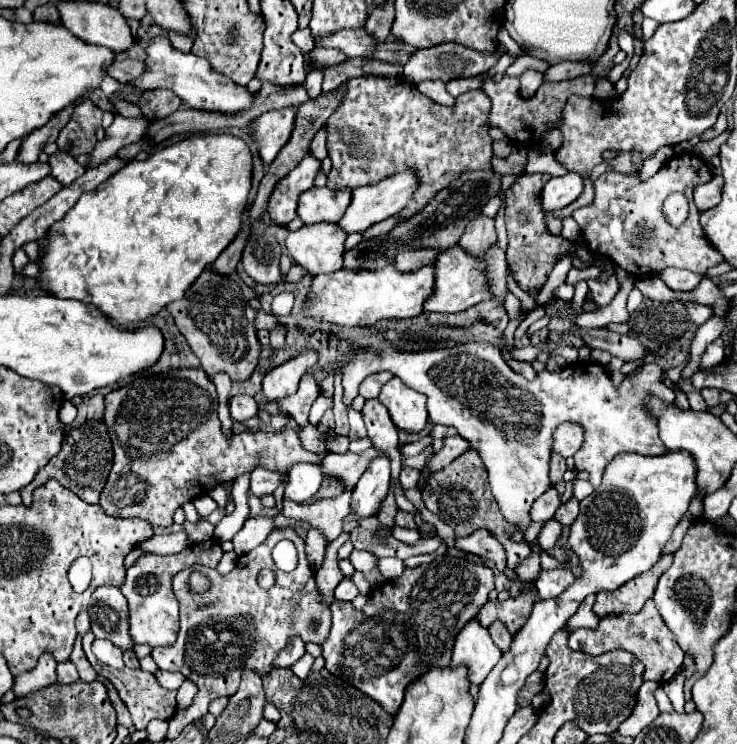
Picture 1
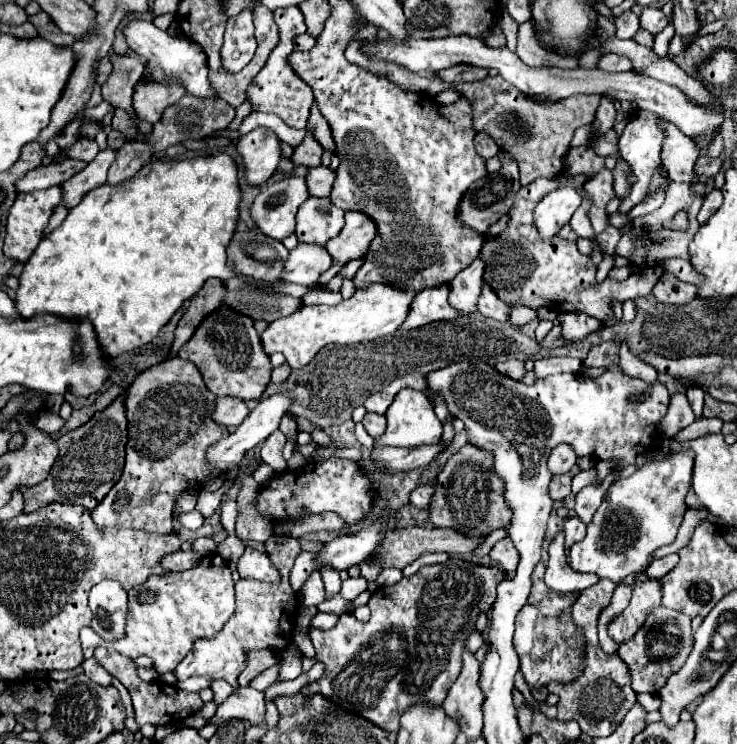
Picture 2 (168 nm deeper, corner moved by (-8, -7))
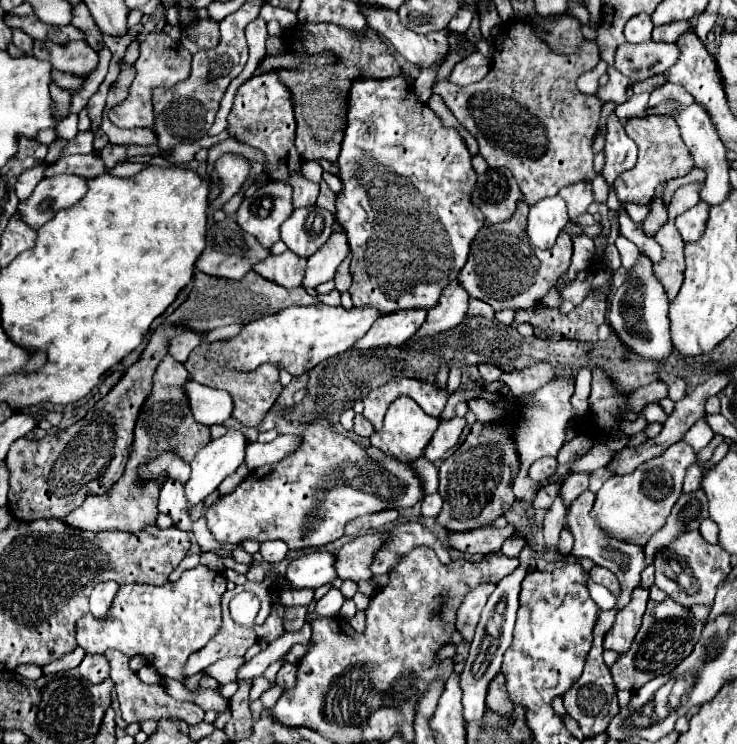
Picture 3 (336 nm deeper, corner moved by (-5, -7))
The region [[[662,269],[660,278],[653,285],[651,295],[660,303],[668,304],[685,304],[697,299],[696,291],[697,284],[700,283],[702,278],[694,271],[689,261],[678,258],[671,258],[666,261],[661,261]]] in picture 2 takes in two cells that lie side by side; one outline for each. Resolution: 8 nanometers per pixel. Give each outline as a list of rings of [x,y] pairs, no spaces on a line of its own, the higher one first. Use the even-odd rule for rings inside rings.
[[[671,258],[661,261],[661,266],[665,272],[671,272],[671,274],[674,274],[674,276],[677,276],[678,279],[684,282],[691,282],[691,284],[697,285],[702,280],[687,260]]]
[[[671,272],[661,273],[653,285],[651,295],[660,303],[685,304],[697,299],[697,285],[678,279]]]

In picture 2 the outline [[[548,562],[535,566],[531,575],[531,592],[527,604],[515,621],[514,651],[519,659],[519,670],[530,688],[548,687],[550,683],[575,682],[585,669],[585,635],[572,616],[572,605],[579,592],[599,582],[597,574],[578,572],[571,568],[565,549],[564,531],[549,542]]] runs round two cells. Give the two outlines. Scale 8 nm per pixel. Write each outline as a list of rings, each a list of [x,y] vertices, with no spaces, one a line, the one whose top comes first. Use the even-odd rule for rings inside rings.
[[[564,531],[549,542],[548,562],[545,563],[544,581],[556,592],[583,592],[599,582],[597,574],[578,572],[571,568],[565,549]]]
[[[541,561],[531,575],[531,592],[516,617],[513,636],[519,670],[531,689],[548,687],[550,683],[575,682],[585,669],[585,635],[572,616],[572,605],[580,593],[556,592],[548,587],[544,575],[545,563]]]

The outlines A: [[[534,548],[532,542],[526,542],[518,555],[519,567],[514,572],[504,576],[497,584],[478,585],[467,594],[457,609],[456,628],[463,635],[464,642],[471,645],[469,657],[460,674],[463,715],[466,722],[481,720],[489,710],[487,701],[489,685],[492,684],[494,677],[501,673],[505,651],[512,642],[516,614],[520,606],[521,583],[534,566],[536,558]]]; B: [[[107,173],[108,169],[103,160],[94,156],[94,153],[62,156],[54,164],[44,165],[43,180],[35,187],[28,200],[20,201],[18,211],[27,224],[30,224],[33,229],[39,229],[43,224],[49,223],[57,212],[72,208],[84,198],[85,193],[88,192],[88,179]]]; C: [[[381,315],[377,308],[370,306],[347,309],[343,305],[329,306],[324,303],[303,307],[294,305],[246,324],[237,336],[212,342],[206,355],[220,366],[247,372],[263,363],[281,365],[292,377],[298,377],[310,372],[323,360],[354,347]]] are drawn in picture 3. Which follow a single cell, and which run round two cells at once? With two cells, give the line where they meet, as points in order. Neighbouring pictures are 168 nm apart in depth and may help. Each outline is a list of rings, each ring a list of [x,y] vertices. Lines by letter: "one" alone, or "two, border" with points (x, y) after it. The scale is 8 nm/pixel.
A: two, border (496, 584), (486, 599), (469, 643)
B: two, border (44, 177), (59, 174), (75, 174), (88, 178)
C: one

